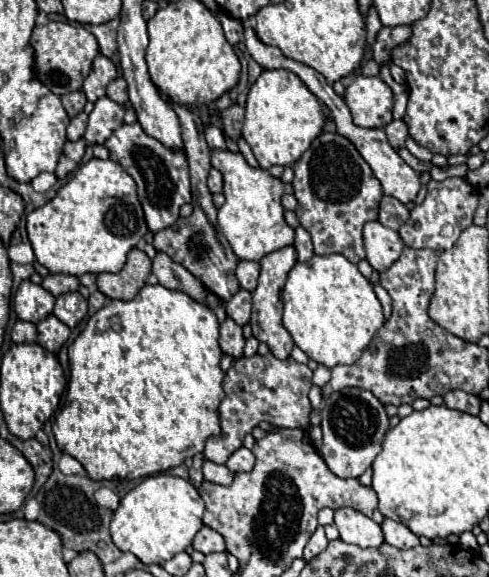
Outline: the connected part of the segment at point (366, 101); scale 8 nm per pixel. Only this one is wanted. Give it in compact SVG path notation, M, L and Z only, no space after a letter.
M357 76L345 90L345 104L357 126L385 128L393 120L393 92L379 76Z

